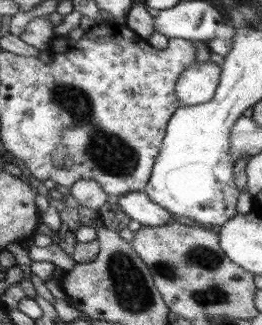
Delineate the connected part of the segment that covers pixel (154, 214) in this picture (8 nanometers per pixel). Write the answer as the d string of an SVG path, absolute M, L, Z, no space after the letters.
M144 191L130 192L118 197L117 204L130 220L136 220L142 227L162 226L172 219L172 214L151 202Z

